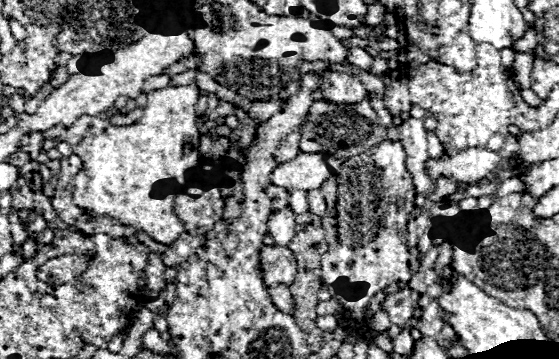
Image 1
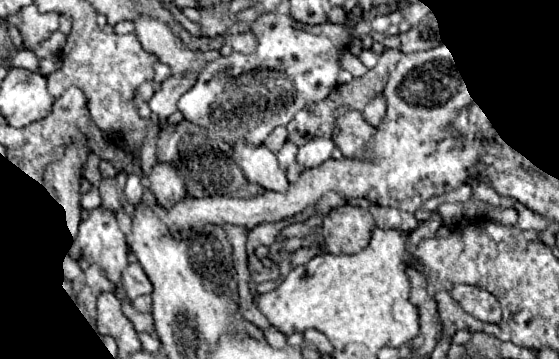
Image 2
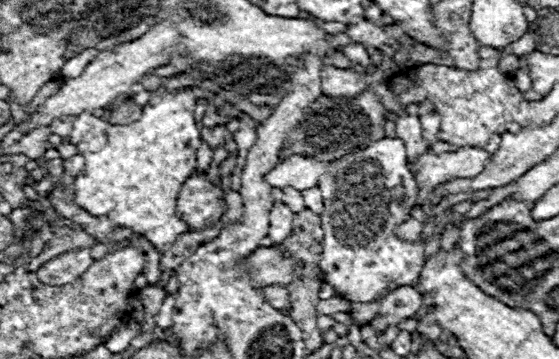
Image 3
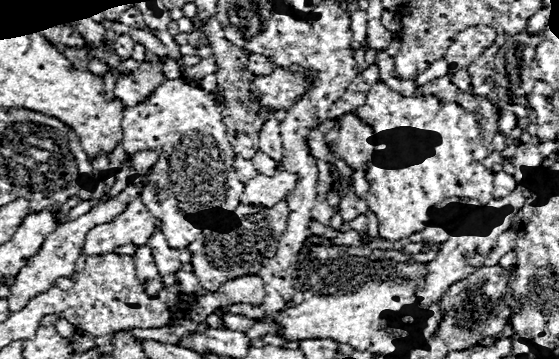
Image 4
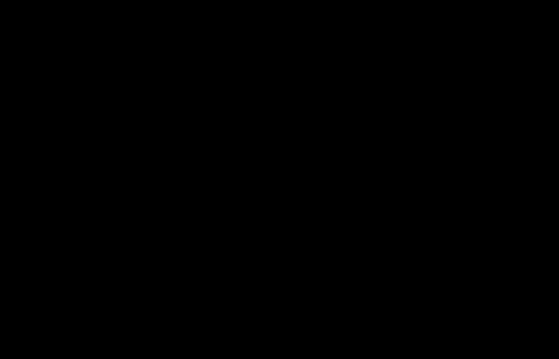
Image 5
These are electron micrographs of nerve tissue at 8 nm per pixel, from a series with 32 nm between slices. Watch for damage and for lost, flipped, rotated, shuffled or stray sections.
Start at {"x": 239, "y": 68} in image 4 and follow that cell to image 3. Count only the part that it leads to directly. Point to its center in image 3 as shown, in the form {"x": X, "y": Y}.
{"x": 304, "y": 247}

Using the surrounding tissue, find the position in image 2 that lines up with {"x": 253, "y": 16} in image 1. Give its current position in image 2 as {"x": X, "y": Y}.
{"x": 162, "y": 297}

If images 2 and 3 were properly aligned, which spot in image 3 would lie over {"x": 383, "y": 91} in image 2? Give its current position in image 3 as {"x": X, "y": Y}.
{"x": 291, "y": 315}

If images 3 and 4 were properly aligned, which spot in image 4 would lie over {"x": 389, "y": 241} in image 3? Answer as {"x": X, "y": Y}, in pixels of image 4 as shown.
{"x": 159, "y": 144}

